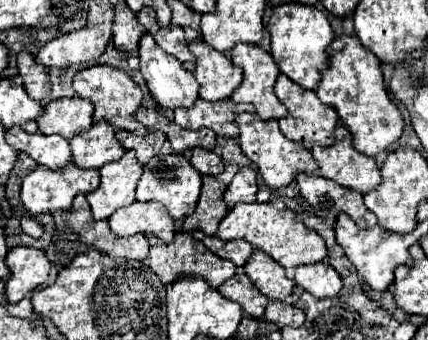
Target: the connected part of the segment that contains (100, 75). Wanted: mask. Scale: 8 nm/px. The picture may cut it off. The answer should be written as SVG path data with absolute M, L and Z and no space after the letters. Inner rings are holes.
M93 65L93 67L87 67L87 69L75 73L75 77L73 77L73 89L77 91L79 97L93 101L93 105L95 105L93 119L95 121L109 119L109 123L113 127L131 131L135 135L145 135L147 133L145 125L141 125L135 119L135 111L139 109L141 99L143 99L141 87L125 71L115 69L115 67L109 67L109 65Z

